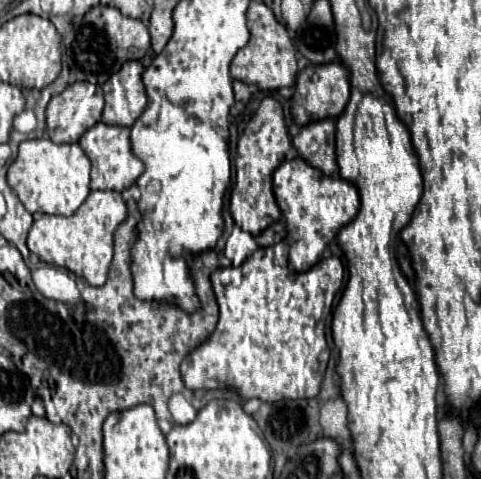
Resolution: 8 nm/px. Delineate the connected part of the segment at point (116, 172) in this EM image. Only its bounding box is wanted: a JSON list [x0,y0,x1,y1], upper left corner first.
[78,122,144,192]

